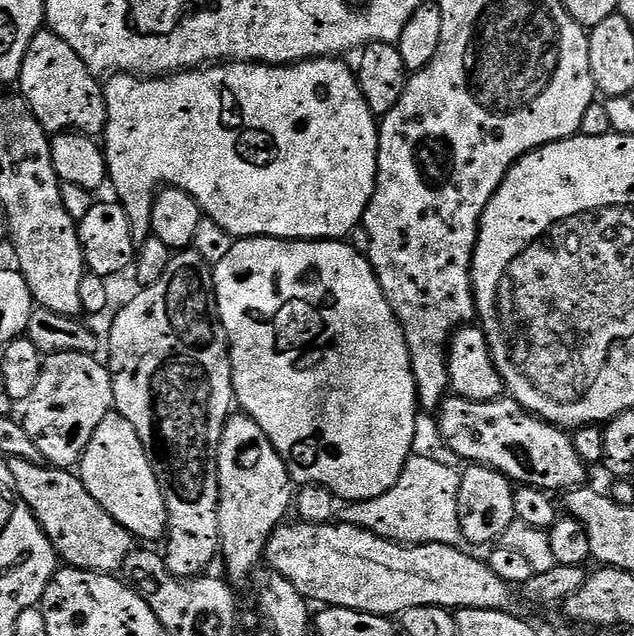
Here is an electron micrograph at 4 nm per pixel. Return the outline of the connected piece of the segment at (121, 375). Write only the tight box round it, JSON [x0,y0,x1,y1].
[106,248,234,578]

